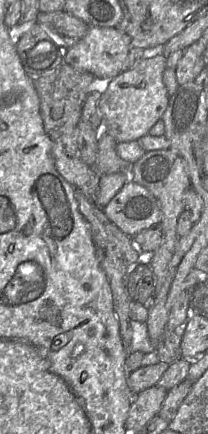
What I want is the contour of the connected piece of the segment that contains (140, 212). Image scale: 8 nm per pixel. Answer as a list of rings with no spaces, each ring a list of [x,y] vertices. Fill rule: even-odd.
[[[131,179],[102,210],[112,223],[130,237],[162,221],[162,212],[155,197]]]

